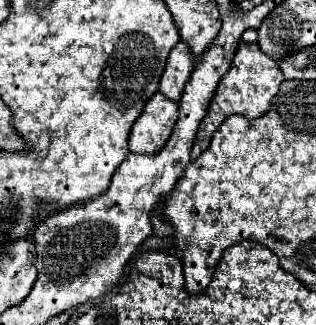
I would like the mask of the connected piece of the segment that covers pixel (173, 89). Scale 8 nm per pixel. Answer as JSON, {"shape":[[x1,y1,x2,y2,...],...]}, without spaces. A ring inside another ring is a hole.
{"shape":[[178,42,166,60,166,68,160,80,160,92,166,98,178,102,182,96,182,88,190,78,192,66,194,66,194,54,190,54,190,48,184,42]]}

